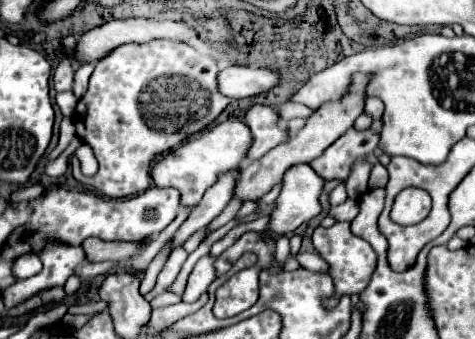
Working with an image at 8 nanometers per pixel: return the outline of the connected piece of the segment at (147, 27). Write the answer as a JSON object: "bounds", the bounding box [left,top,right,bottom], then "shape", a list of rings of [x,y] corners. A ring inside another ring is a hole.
{"bounds":[77,19,197,63],"shape":[[[125,19],[125,21],[109,21],[103,23],[101,27],[95,27],[91,31],[87,31],[79,43],[77,43],[77,59],[83,63],[89,61],[97,61],[99,57],[103,57],[103,53],[109,53],[115,45],[123,45],[123,43],[143,43],[143,41],[151,41],[151,39],[179,39],[179,41],[191,41],[197,33],[187,27],[181,21],[153,21],[153,19]]]}

